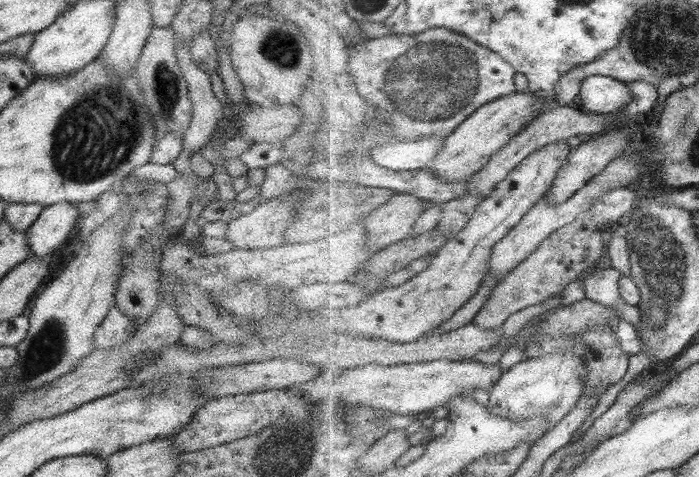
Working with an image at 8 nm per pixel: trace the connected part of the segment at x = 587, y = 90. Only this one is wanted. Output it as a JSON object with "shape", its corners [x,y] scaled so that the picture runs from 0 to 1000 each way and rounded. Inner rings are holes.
{"shape":[[[850,157],[833,178],[831,214],[848,237],[873,239],[890,233],[904,212],[904,189],[890,168]]]}

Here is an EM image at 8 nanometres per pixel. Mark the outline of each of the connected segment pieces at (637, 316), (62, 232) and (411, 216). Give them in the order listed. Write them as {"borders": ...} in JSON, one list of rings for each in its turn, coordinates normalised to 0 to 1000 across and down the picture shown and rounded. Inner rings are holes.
{"borders":[[[[858,564],[841,577],[838,602],[841,623],[847,631],[880,648],[887,654],[890,671],[914,686],[920,660],[914,644],[903,642],[890,618],[888,589],[893,583],[893,570],[873,564]]],[[[89,421],[64,432],[46,474],[37,482],[41,541],[63,541],[86,514],[96,514],[110,486],[117,447],[109,428]]],[[[569,405],[552,428],[544,432],[541,438],[535,438],[531,444],[529,457],[524,461],[524,474],[526,474],[526,516],[535,528],[541,528],[554,516],[567,512],[575,501],[582,501],[589,495],[595,461],[601,457],[609,438],[615,436],[615,432],[608,434],[611,421],[607,415],[598,415],[592,407]]]]}

